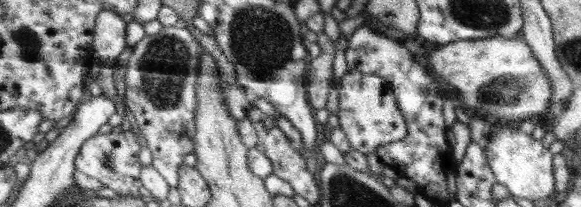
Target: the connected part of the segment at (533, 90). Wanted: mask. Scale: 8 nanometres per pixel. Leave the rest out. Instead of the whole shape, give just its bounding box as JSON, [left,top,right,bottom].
[427,34,552,123]

